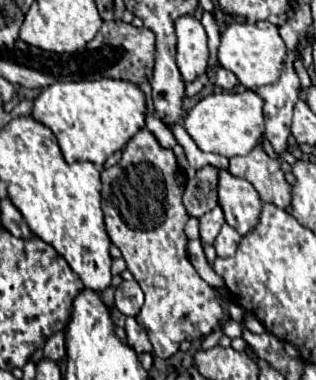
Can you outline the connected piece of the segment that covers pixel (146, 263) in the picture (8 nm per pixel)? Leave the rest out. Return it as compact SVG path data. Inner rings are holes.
M141 129L127 143L119 163L101 171L101 181L101 195L107 203L107 233L145 293L145 303L135 319L147 331L155 357L169 359L179 351L181 341L207 337L219 327L223 317L217 291L199 279L185 253L187 237L183 227L189 221L181 203L185 177L177 167L173 151L161 147L151 131Z

